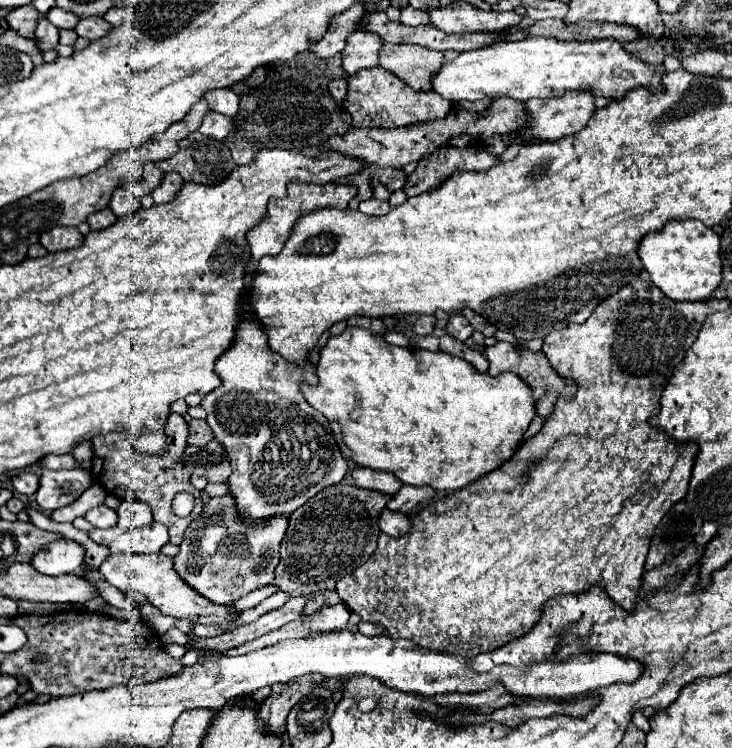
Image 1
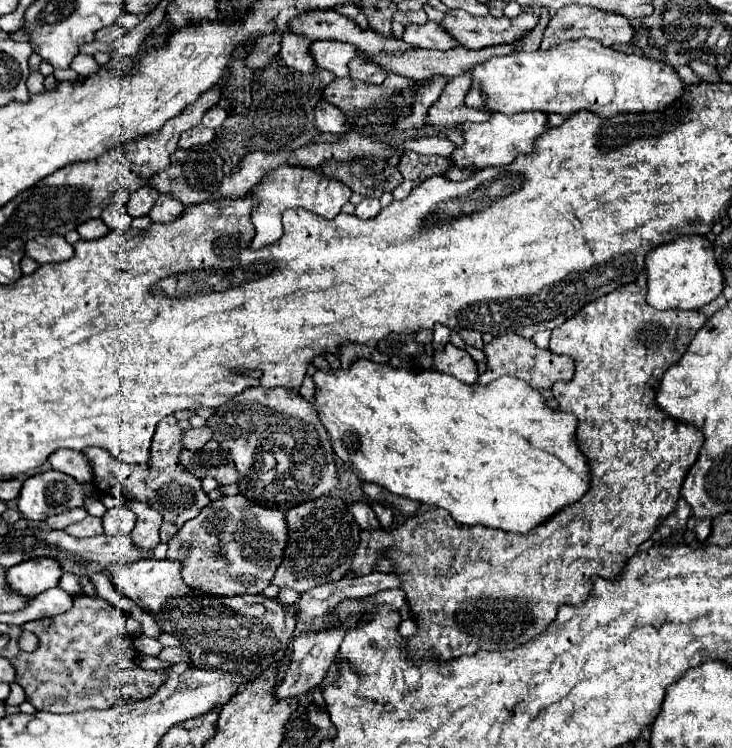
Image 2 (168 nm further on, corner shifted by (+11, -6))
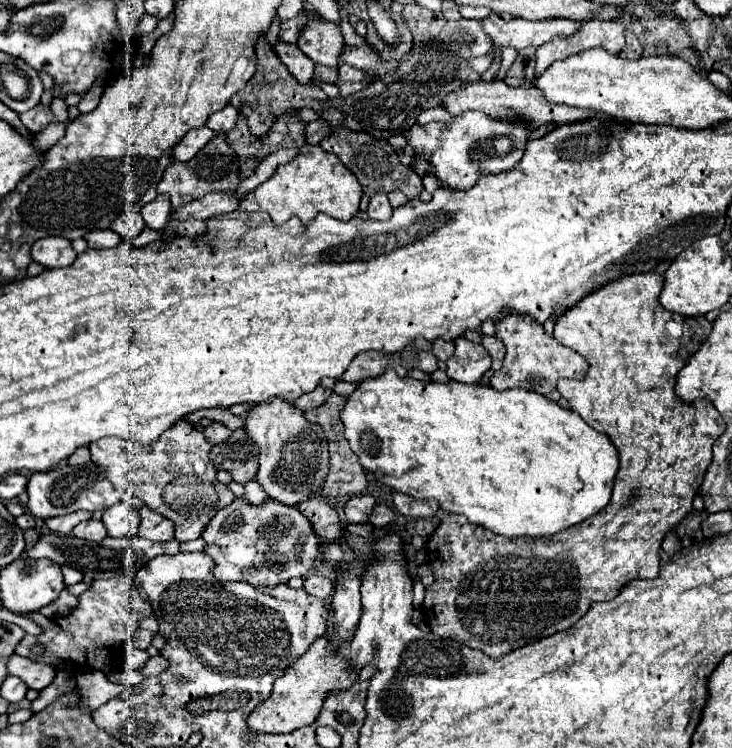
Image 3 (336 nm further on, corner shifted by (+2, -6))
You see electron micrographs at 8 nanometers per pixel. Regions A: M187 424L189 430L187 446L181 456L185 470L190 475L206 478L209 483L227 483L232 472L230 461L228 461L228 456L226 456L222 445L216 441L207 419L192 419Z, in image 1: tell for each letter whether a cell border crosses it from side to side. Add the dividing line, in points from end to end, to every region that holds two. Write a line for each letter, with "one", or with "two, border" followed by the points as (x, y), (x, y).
A: two, border (214, 439), (201, 446), (187, 445)

